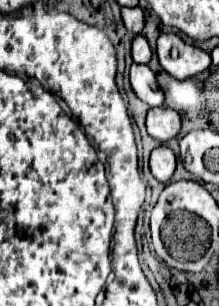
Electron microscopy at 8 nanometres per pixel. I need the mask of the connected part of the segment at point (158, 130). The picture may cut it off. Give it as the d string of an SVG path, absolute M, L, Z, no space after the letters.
M155 107L147 113L147 133L157 139L159 143L167 143L175 139L181 131L179 113L169 107Z

